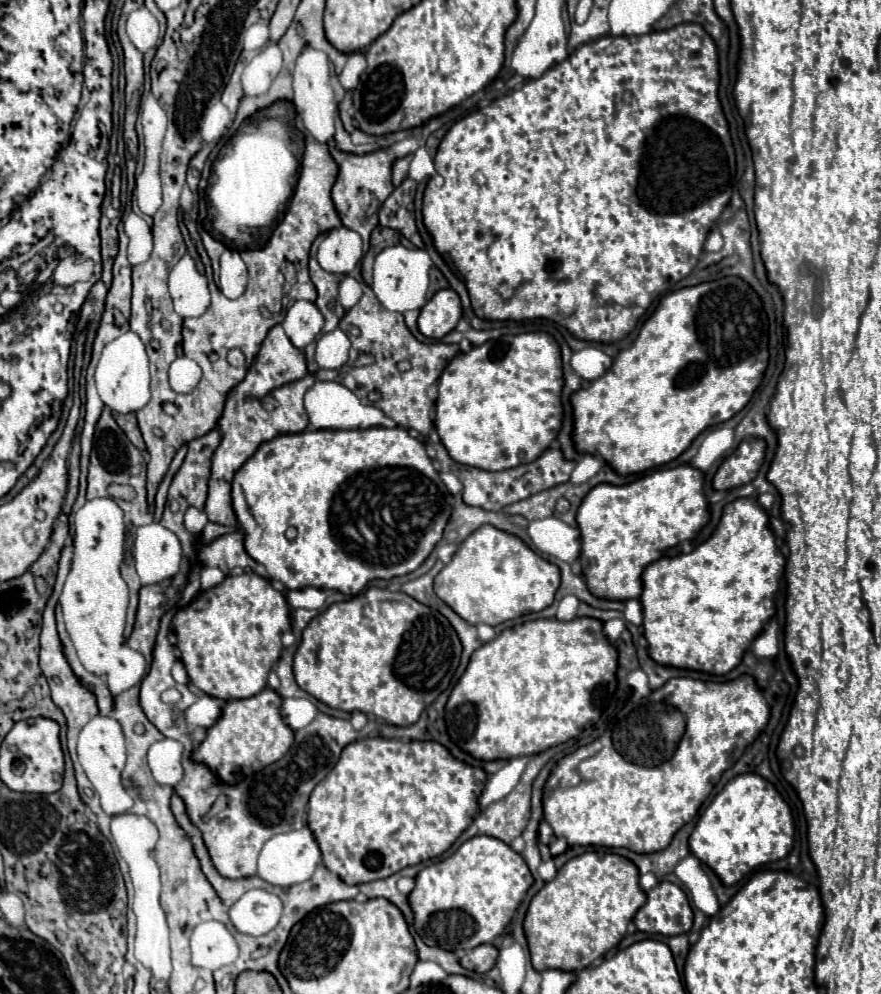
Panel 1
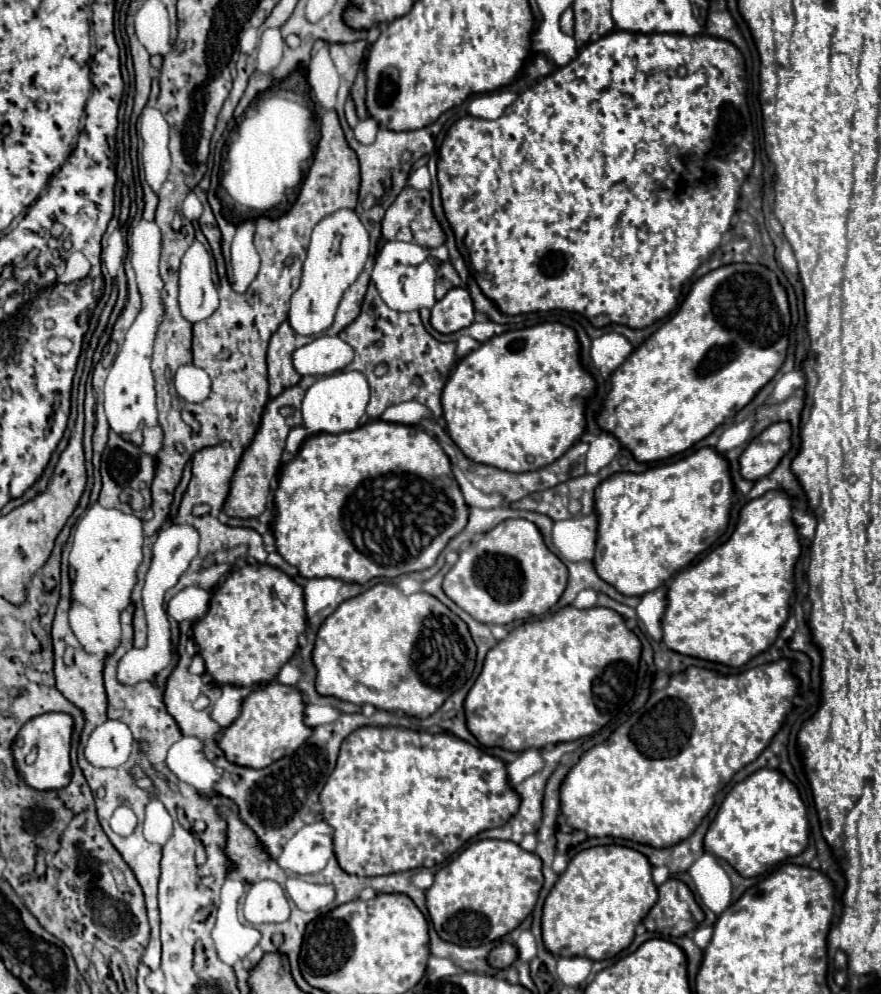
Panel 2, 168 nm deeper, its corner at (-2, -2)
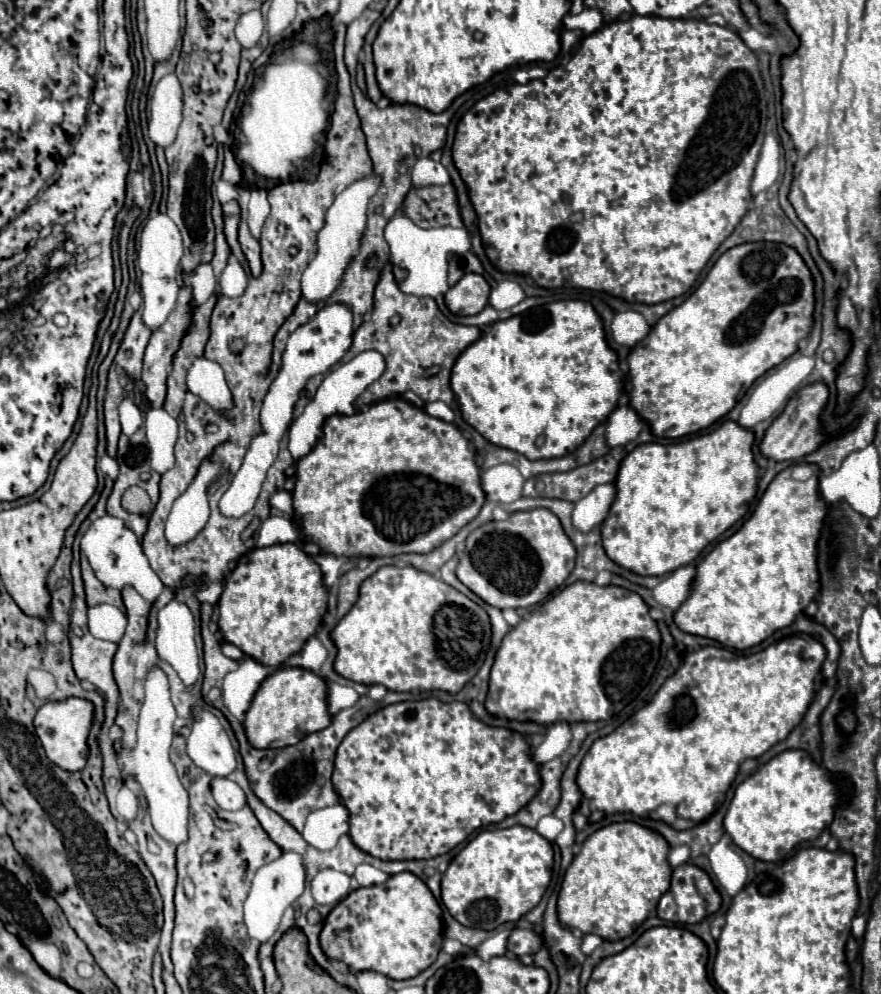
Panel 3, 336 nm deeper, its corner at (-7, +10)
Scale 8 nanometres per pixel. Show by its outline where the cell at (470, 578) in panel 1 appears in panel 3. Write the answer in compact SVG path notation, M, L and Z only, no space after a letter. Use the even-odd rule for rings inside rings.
M548 509L516 511L504 521L490 521L474 529L460 557L458 579L486 603L506 607L530 607L546 601L574 569L576 549L562 531L560 519Z

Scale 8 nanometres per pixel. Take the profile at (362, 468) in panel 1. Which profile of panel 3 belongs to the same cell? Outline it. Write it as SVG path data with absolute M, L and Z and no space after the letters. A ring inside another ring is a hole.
M402 397L384 399L354 415L328 417L324 437L296 463L296 477L292 491L296 521L324 553L338 557L430 553L452 537L452 529L458 533L470 523L486 501L480 483L480 467L468 439L452 423L428 415L422 407Z

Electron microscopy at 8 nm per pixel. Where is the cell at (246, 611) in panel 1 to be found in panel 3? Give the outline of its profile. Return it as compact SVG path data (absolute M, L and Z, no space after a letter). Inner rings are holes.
M280 543L274 547L258 547L248 551L228 575L224 593L218 601L218 627L224 639L242 649L244 655L254 657L266 667L280 667L290 655L302 649L306 639L316 635L326 611L328 587L324 585L320 565L298 543Z

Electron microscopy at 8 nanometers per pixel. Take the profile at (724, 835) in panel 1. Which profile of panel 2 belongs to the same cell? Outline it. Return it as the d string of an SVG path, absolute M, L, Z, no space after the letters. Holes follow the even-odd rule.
M759 769L737 783L723 799L705 833L705 851L725 859L743 877L757 877L807 847L807 809L799 791L779 771Z

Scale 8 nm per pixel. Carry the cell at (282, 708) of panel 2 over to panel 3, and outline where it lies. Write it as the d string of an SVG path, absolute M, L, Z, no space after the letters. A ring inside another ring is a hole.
M284 667L270 673L258 687L250 709L246 711L244 729L250 745L258 749L276 749L298 743L302 737L330 725L326 679L302 667Z

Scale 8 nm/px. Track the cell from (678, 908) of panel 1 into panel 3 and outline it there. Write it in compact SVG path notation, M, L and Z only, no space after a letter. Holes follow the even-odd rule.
M684 863L674 869L672 887L658 901L658 917L670 923L700 923L706 917L714 915L720 909L720 905L722 905L722 897L712 885L712 879L708 877L708 873L692 863Z

